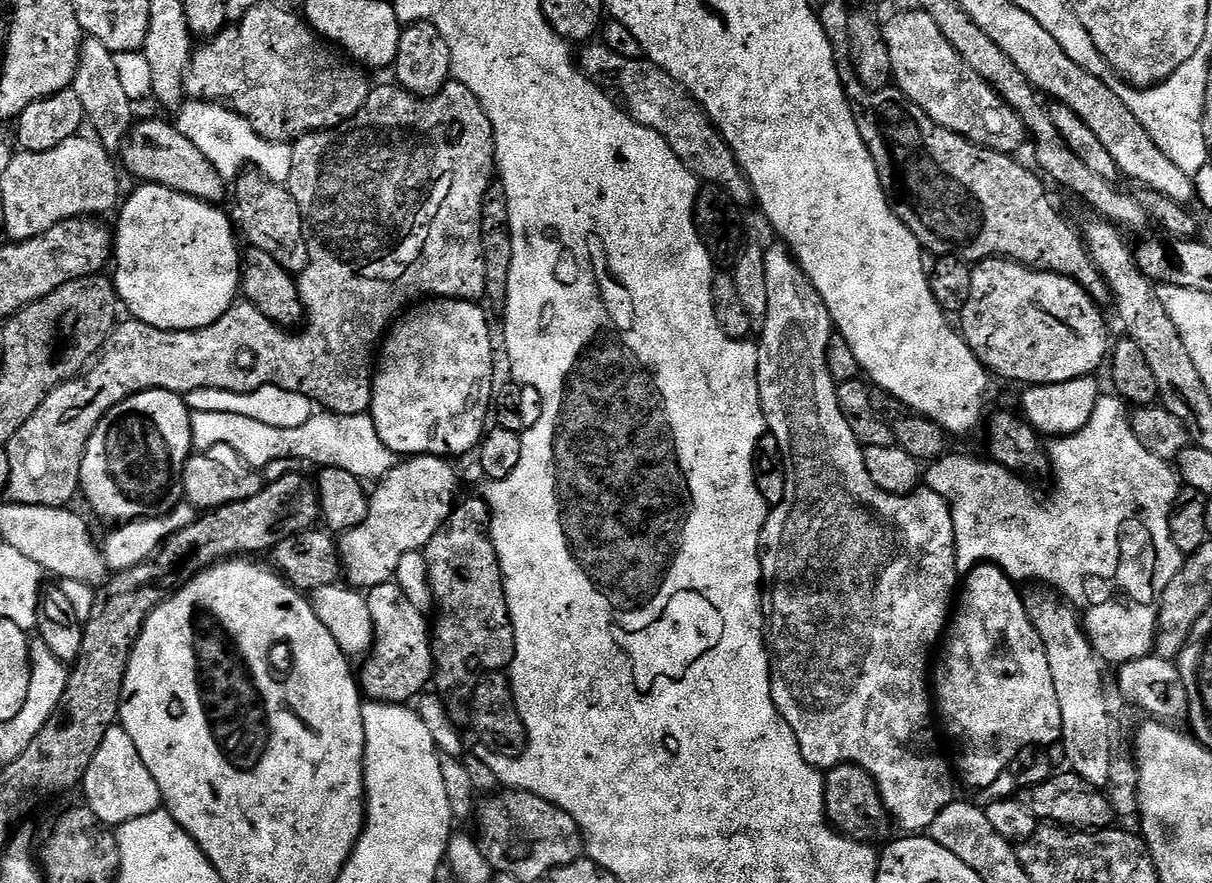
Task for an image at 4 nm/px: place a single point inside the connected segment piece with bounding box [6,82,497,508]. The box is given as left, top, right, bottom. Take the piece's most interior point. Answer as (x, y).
(392, 201)

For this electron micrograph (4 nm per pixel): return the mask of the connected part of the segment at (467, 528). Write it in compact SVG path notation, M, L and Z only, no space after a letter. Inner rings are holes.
M483 498L463 500L453 507L448 521L422 550L428 567L432 602L441 616L431 629L434 688L446 701L449 718L457 726L469 723L470 701L482 677L507 669L516 653L504 575L488 533L488 504Z

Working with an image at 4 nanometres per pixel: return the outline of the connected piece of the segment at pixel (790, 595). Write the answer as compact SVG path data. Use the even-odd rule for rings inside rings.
M783 243L765 251L767 301L765 328L758 333L758 390L760 405L764 411L764 422L767 431L778 438L778 446L782 450L784 469L786 470L786 494L782 503L769 511L768 521L760 535L760 575L765 589L772 591L766 604L770 611L766 616L766 624L770 629L770 659L772 661L772 697L774 706L790 722L790 730L794 730L794 738L798 738L798 746L802 750L802 758L810 766L827 770L839 764L857 764L862 770L869 772L876 779L876 789L884 799L884 809L889 817L908 834L920 834L931 829L934 818L940 811L953 803L952 780L954 772L950 760L940 753L940 744L936 741L934 724L934 696L930 691L930 668L928 672L928 655L932 647L941 643L950 624L950 613L954 608L954 597L958 592L958 573L956 571L956 539L954 538L954 522L948 503L924 486L908 496L886 494L878 486L874 486L874 478L866 471L864 448L860 440L854 438L854 430L850 430L850 422L842 414L838 406L836 389L830 370L826 366L826 346L834 335L834 325L818 290L796 263L791 252Z

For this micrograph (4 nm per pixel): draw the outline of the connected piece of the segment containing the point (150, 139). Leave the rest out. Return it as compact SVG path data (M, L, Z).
M144 120L135 125L124 141L122 157L124 156L124 168L132 176L137 176L137 181L146 184L160 184L175 192L181 192L187 196L193 196L207 204L219 205L224 196L226 182L214 166L186 138L176 129L175 123L164 120Z

